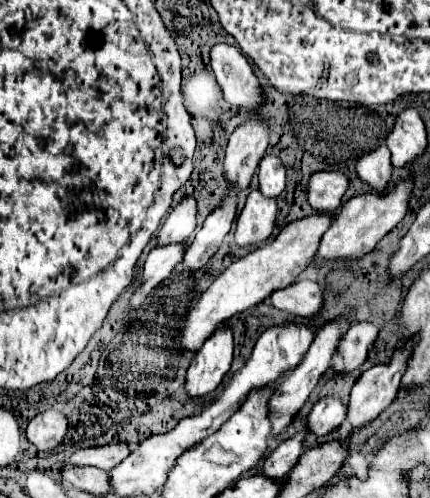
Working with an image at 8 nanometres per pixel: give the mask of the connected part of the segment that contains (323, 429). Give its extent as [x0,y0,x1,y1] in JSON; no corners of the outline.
[306,395,348,447]

